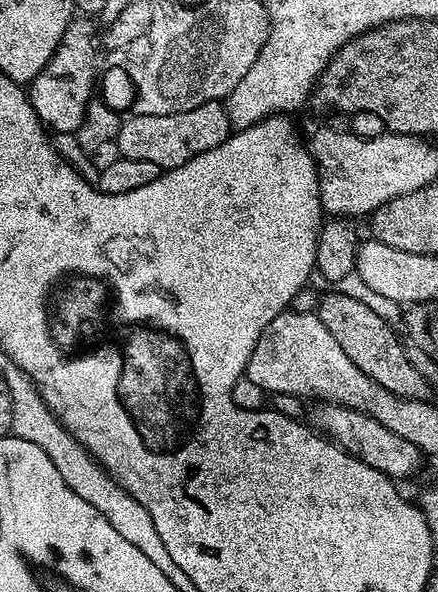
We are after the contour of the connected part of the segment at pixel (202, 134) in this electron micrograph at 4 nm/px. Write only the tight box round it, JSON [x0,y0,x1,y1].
[117,101,232,169]

